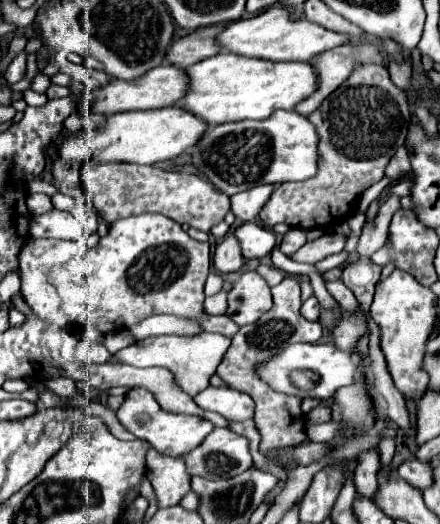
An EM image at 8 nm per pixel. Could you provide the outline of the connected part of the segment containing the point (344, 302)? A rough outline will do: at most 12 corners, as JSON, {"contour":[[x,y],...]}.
{"contour":[[342,280],[328,282],[328,292],[344,310],[356,312],[358,300]]}

